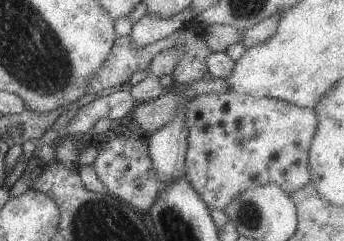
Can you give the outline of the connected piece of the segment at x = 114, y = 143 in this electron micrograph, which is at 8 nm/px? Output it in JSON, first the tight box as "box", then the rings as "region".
{"box":[90,138,162,214],"region":[[[114,138],[106,143],[99,143],[98,154],[90,166],[100,183],[106,187],[107,194],[116,199],[121,199],[132,208],[140,210],[142,214],[150,210],[150,206],[156,200],[156,194],[162,188],[158,174],[152,166],[152,160],[148,156],[146,143],[141,140],[126,140],[126,138]]]}

